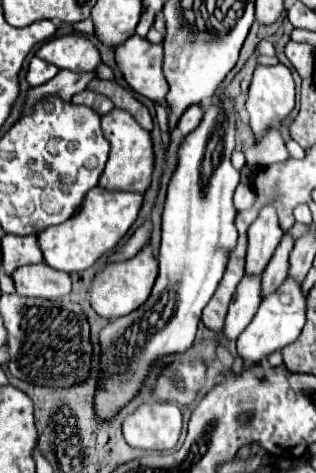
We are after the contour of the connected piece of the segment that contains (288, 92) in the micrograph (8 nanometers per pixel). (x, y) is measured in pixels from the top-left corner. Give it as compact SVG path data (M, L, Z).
M278 63L274 67L262 67L258 65L248 89L248 99L246 99L246 111L250 115L250 127L254 131L256 141L260 141L268 129L280 127L286 117L294 109L294 79L292 73L286 65Z

